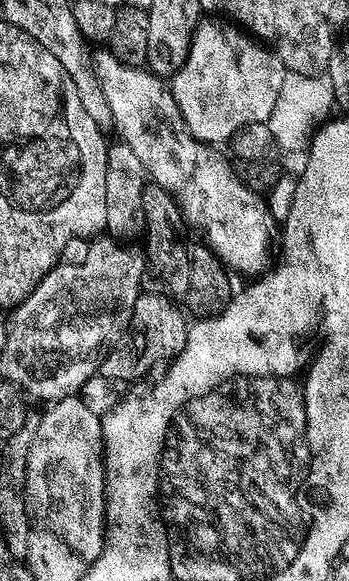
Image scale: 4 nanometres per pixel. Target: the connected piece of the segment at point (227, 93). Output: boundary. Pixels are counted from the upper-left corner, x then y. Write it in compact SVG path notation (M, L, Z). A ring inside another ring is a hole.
M199 22L198 28L194 30L188 57L169 80L168 86L174 94L185 130L201 143L219 145L218 143L225 144L236 129L248 123L264 123L269 120L272 108L276 105L276 96L280 93L280 81L284 81L287 70L278 55L245 30L234 25L225 27L222 23L206 22Z

